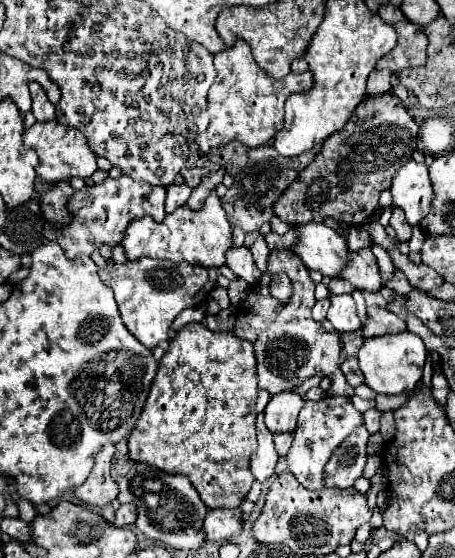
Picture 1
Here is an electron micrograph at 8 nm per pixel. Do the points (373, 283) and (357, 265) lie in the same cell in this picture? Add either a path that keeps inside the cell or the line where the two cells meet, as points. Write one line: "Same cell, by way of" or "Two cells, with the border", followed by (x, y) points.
Same cell, by way of (362, 275)

